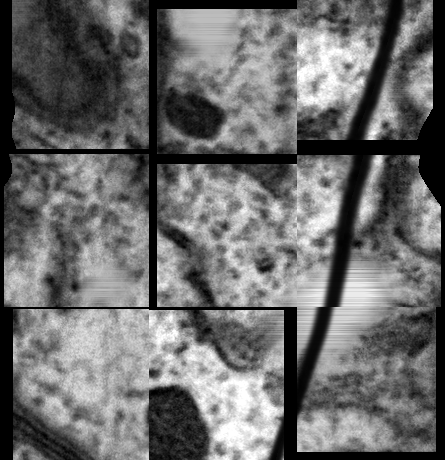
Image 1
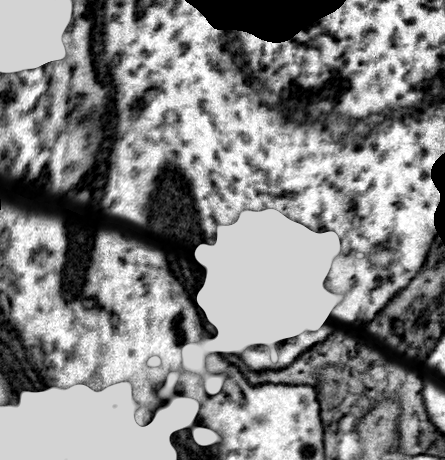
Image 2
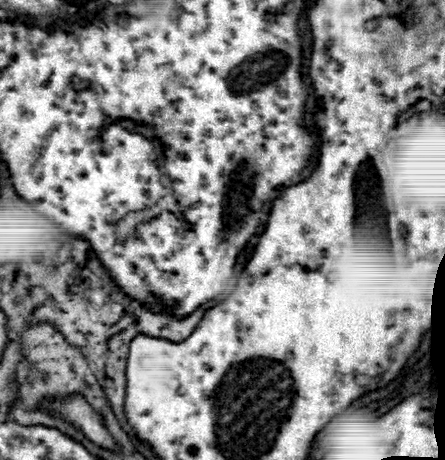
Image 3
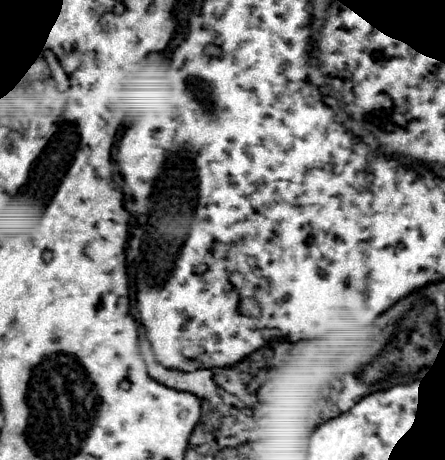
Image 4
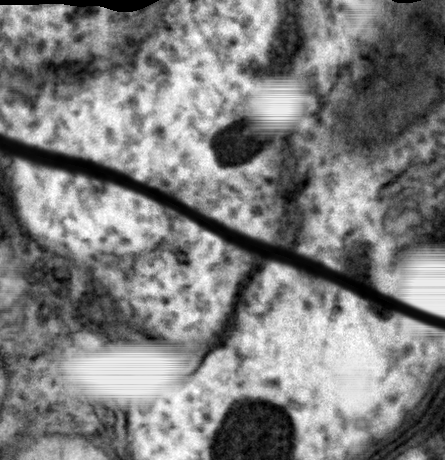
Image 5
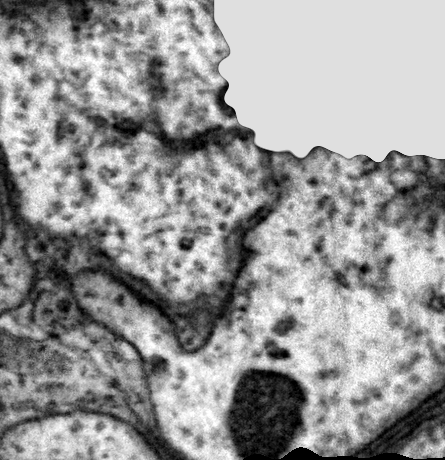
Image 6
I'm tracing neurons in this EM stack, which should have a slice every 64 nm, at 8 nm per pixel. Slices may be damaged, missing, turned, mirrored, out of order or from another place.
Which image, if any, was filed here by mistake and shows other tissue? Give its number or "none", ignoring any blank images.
none

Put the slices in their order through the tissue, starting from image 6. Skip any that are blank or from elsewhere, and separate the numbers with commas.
6, 1, 5, 3, 4, 2

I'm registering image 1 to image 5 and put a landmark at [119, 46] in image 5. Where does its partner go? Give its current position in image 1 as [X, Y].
[305, 7]

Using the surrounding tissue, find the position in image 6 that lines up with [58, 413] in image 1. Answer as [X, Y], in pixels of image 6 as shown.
[395, 392]

